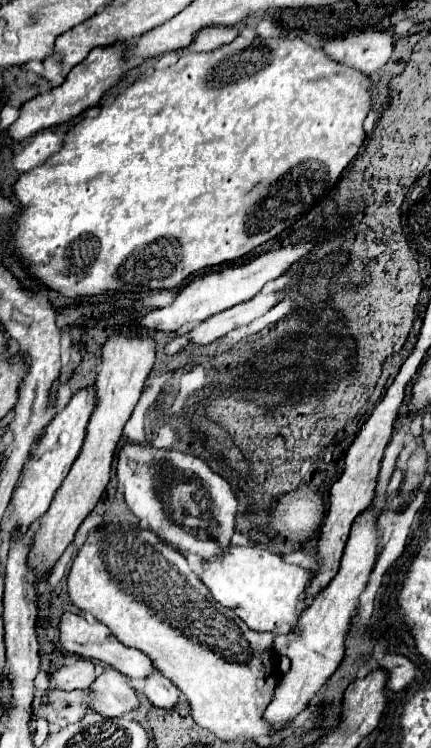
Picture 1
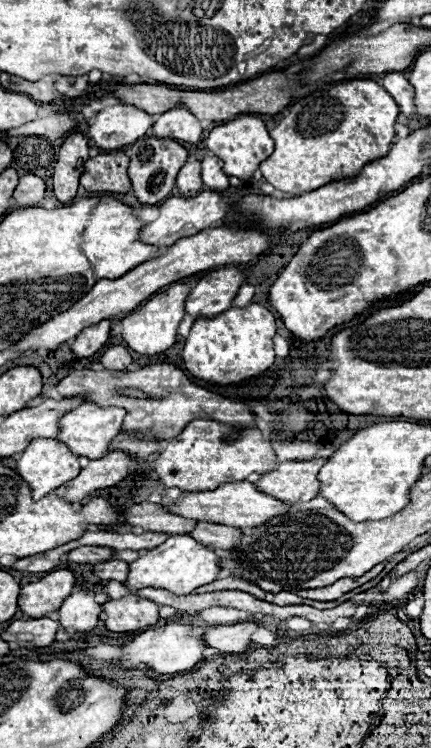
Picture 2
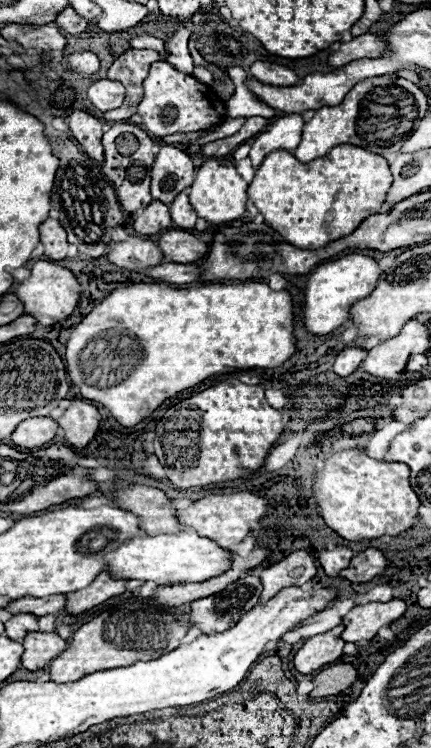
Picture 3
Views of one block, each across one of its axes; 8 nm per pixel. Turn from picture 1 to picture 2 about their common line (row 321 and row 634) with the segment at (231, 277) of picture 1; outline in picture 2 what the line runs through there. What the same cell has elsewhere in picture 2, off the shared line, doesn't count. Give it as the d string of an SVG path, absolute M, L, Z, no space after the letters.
M170 622L166 626L154 626L142 632L140 636L136 636L132 642L128 642L120 658L120 664L124 668L140 668L140 664L146 664L146 668L160 674L180 674L180 672L194 670L200 662L204 662L206 652L208 646L204 642L202 632L196 632L192 624Z

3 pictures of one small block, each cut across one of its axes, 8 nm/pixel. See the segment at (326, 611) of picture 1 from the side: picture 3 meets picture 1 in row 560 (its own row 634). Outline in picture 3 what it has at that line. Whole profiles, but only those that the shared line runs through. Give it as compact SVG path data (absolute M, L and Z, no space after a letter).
M390 600L390 602L370 602L354 606L344 618L344 642L362 642L372 640L378 634L380 626L390 626L394 620L398 620L406 610L404 600Z

